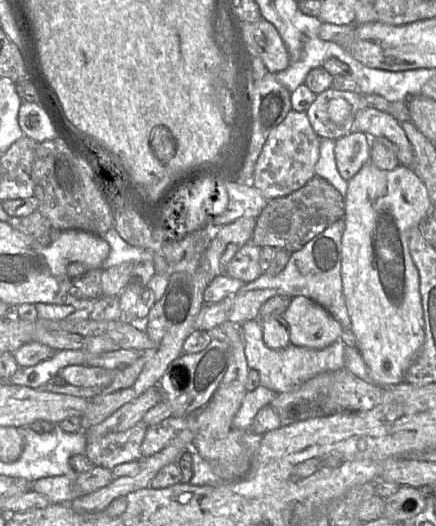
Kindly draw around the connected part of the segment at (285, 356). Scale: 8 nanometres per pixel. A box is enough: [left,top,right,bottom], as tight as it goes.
[242,318,369,393]

